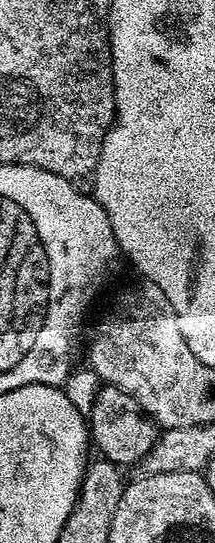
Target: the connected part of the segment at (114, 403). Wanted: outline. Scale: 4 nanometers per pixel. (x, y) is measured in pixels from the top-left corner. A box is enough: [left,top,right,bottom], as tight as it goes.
[88,385,160,468]

